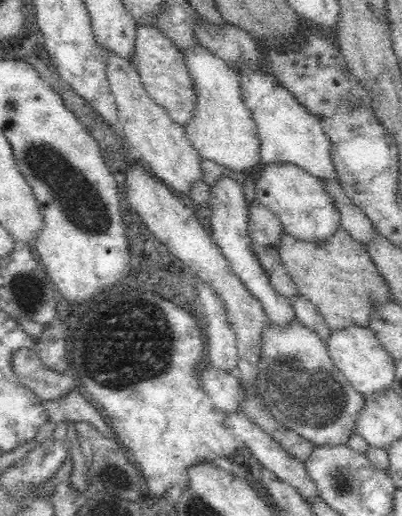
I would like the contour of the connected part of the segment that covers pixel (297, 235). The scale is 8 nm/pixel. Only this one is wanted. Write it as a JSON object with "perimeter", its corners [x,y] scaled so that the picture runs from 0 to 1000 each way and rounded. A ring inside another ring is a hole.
{"perimeter":[[[669,316],[654,320],[634,347],[634,382],[639,393],[669,401],[674,413],[699,424],[709,452],[744,467],[779,467],[808,471],[818,467],[838,444],[848,444],[848,417],[843,405],[828,397],[803,351],[769,331],[754,331],[744,320],[729,316]]]}

